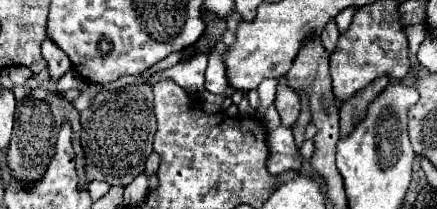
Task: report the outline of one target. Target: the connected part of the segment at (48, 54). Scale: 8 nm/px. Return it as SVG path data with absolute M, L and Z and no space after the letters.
M46 37L42 41L42 55L48 61L48 69L50 69L50 77L52 79L62 77L72 67L68 55L64 55L64 51L50 37Z

